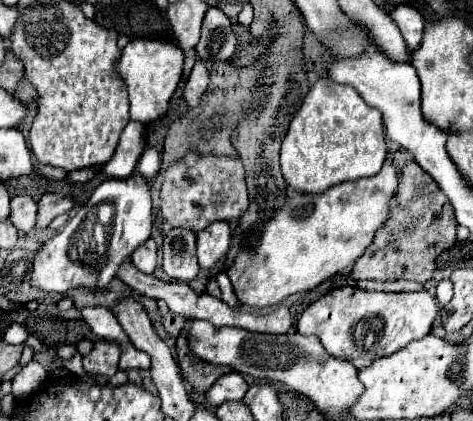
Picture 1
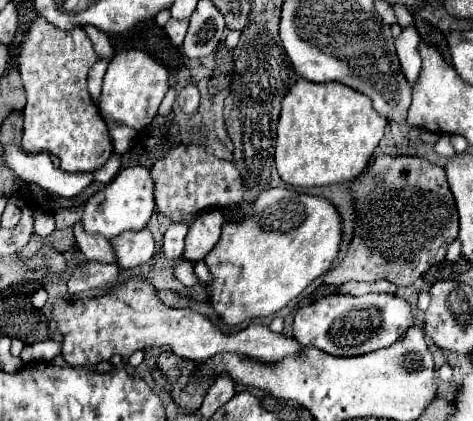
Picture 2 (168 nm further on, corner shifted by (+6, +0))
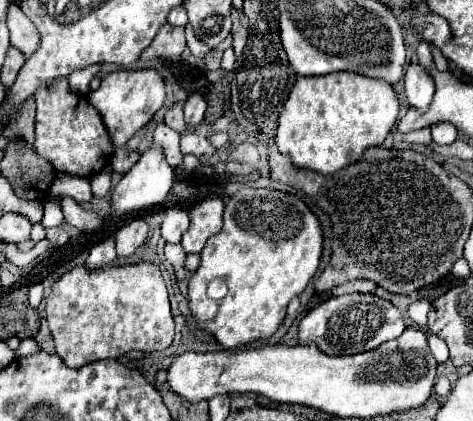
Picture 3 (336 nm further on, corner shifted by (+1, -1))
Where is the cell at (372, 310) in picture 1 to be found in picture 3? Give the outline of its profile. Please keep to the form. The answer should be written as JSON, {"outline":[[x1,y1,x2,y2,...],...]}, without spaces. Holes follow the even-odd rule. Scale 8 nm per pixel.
{"outline":[[343,294,331,296,313,308,299,324,299,344,315,344,329,356,349,356,373,350,387,340,395,340,405,330,401,312,375,294]]}

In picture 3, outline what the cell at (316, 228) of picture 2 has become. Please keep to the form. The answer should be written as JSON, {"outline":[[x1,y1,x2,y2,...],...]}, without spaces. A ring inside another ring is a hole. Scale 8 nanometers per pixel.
{"outline":[[243,186,225,200,223,228,211,236,201,250,201,264,189,280,189,310,201,330,209,332,223,348,237,348,257,340,269,340,285,318,287,304,293,296,299,296,309,280,315,276,321,260,323,234,315,214,297,198,271,188],[213,278,225,278,229,292,223,300,211,300,207,286]]}

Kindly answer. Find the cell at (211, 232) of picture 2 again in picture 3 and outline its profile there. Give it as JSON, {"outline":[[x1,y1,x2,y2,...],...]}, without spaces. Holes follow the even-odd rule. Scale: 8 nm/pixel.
{"outline":[[215,194,205,196,189,208,191,224,181,238,185,252,201,252,207,238,217,234,223,224,223,200]]}

